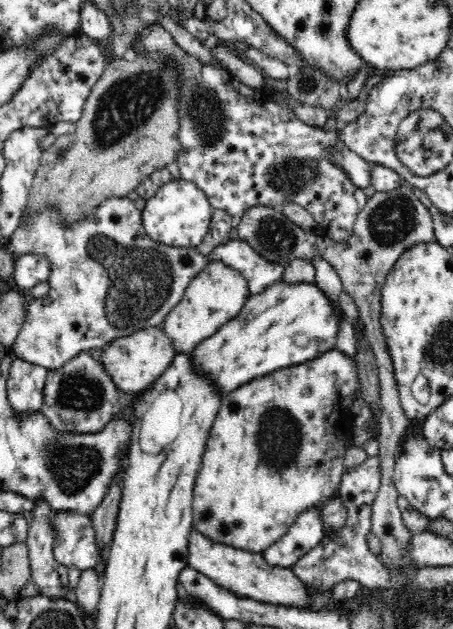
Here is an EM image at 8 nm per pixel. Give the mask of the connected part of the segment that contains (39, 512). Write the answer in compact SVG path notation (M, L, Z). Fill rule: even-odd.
M36 500L36 512L29 524L27 549L30 582L37 588L36 595L46 598L63 598L68 592L69 567L60 564L54 556L54 533L48 515L54 512L45 500Z

